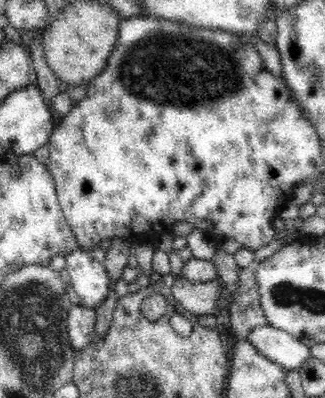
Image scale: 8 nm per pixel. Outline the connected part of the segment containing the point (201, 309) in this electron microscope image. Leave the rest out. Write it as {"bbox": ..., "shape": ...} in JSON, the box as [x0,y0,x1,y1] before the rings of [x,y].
{"bbox":[172,274,219,317],"shape":[[[175,274],[175,284],[172,286],[172,296],[183,308],[195,313],[198,317],[203,314],[214,314],[217,312],[217,301],[219,300],[219,275],[215,280],[209,282],[189,282]]]}

